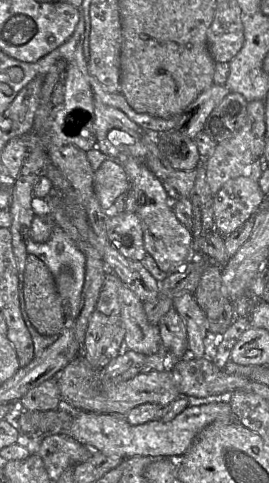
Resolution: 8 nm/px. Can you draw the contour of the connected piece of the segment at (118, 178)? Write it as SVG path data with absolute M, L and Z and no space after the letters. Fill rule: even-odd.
M107 158L94 173L94 191L103 210L112 211L117 197L130 189L123 164Z

